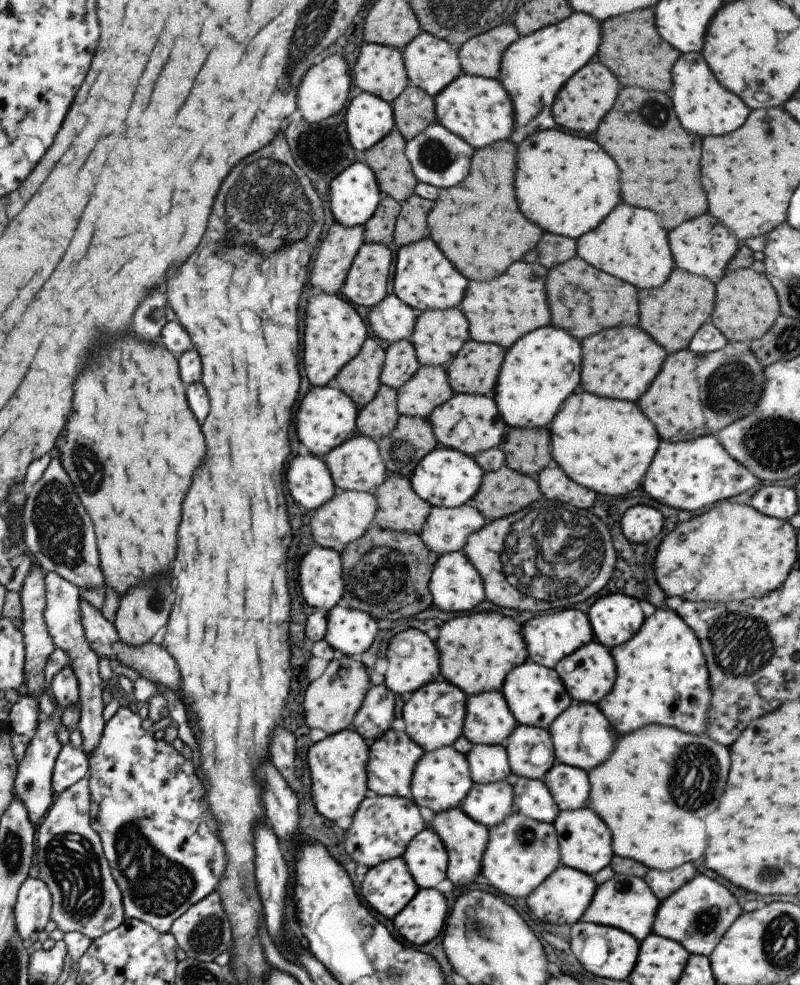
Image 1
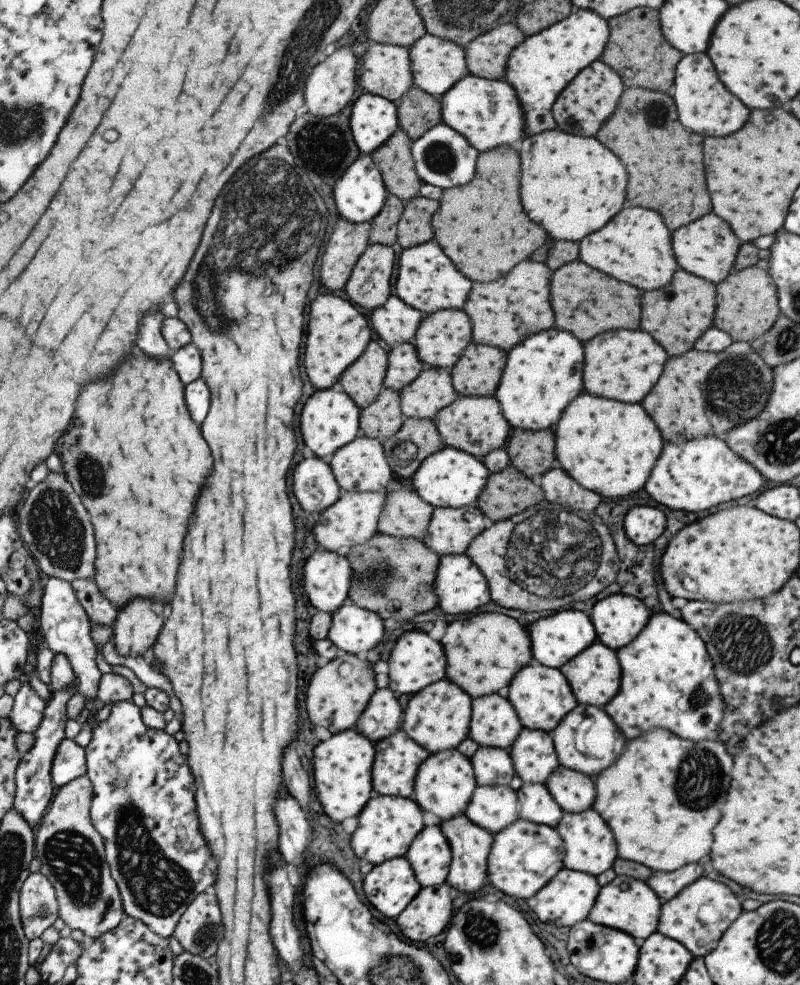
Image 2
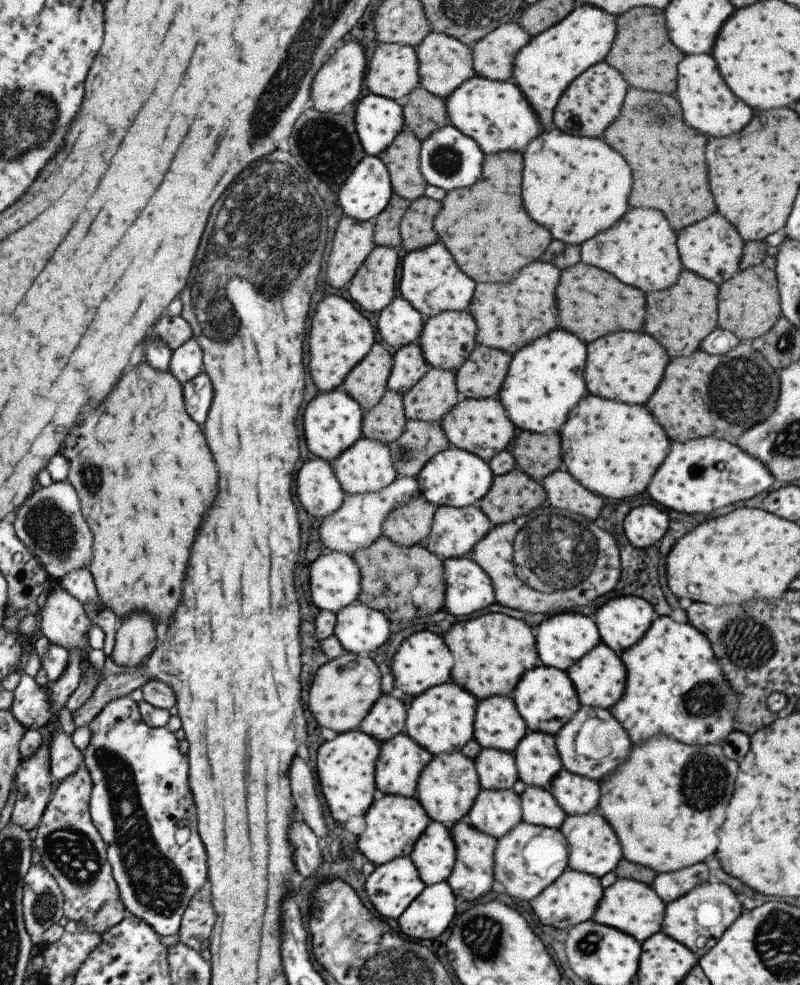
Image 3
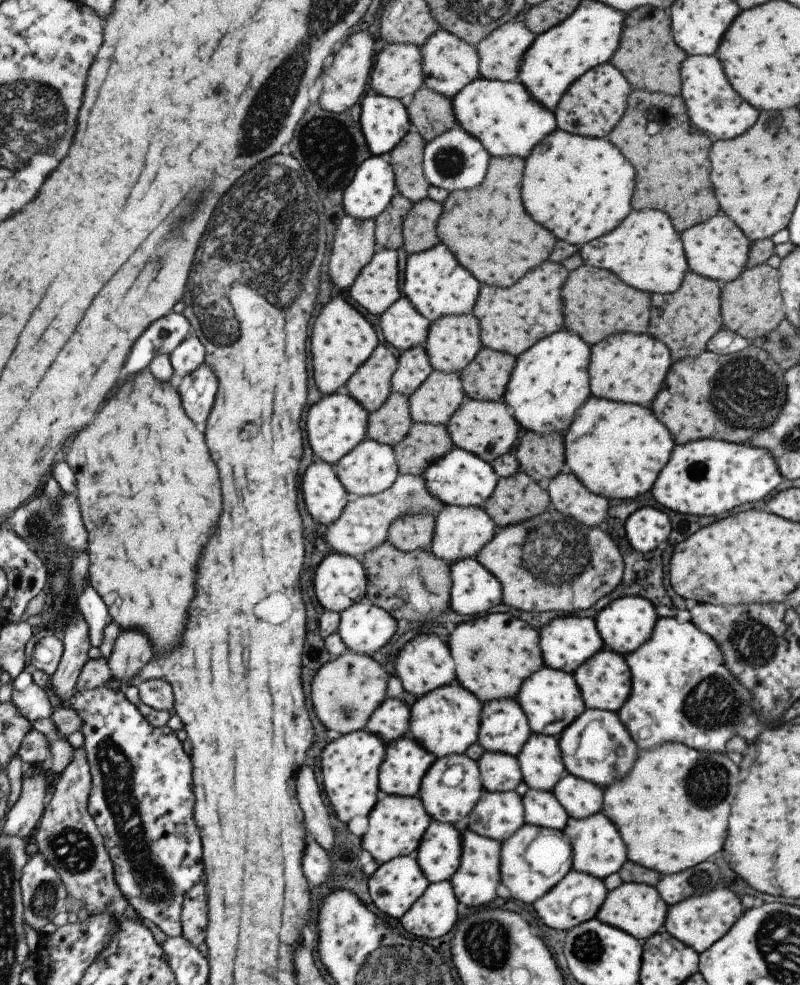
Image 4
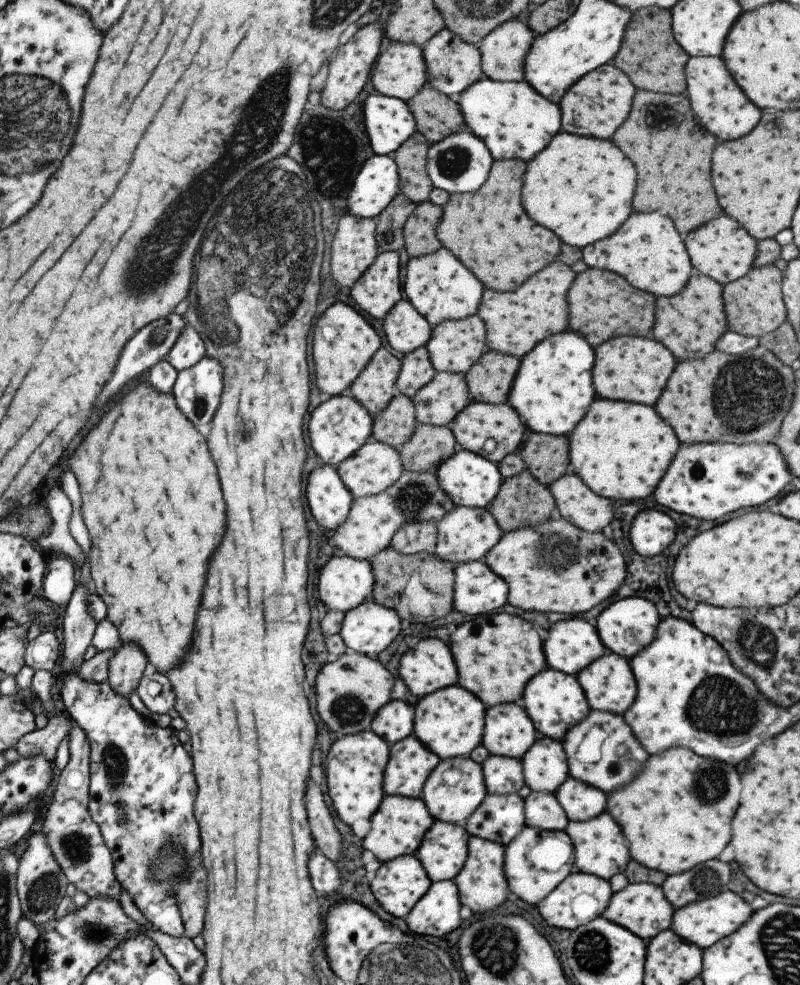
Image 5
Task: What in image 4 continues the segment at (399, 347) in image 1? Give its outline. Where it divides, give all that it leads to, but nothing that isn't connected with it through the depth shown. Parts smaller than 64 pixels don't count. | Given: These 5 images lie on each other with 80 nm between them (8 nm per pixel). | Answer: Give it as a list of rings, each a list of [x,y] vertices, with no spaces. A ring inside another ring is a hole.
[[[421,345],[401,351],[396,360],[397,368],[391,376],[391,389],[409,397],[427,380],[432,367]]]

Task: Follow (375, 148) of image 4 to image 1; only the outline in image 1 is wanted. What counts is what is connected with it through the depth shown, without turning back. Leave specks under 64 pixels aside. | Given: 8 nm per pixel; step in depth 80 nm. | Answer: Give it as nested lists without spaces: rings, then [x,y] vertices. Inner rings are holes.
[[[363,91],[345,108],[346,136],[356,152],[373,147],[394,128],[393,109],[383,99]]]

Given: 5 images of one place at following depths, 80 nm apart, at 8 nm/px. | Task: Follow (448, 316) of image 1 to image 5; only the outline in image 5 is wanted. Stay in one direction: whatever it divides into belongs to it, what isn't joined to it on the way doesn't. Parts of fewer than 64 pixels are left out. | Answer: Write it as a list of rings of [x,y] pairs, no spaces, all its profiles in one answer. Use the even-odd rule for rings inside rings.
[[[475,314],[436,324],[431,328],[429,340],[424,347],[435,372],[457,373],[463,376],[486,350],[485,341],[483,321]]]

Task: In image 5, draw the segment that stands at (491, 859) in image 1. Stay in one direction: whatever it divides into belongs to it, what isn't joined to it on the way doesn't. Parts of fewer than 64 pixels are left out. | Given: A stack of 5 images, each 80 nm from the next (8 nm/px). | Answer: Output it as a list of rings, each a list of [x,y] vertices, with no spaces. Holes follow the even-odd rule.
[[[524,826],[513,839],[507,843],[504,848],[504,859],[503,859],[503,872],[504,877],[507,883],[507,888],[515,896],[517,896],[517,900],[519,904],[531,904],[533,908],[535,905],[547,896],[549,892],[551,892],[560,882],[563,880],[572,870],[574,870],[574,854],[571,851],[569,854],[569,860],[567,862],[563,862],[555,872],[547,872],[547,870],[535,870],[533,866],[531,866],[531,862],[527,860],[527,856],[525,856],[525,852],[533,846],[533,844],[537,844],[539,842],[539,838],[543,838],[541,834],[553,834],[553,838],[557,840],[555,844],[565,844],[565,848],[567,850],[561,850],[561,852],[569,852],[569,848],[572,848],[572,844],[570,838],[563,831],[544,831],[539,830],[535,827],[527,827]]]

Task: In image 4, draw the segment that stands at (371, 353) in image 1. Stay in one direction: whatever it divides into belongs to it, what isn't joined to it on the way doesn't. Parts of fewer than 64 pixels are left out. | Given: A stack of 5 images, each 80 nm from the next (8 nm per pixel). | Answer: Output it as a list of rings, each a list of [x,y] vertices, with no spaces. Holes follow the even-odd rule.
[[[385,346],[375,348],[375,356],[347,380],[348,394],[354,398],[366,412],[375,412],[383,406],[391,394],[391,376],[397,368],[397,360]]]

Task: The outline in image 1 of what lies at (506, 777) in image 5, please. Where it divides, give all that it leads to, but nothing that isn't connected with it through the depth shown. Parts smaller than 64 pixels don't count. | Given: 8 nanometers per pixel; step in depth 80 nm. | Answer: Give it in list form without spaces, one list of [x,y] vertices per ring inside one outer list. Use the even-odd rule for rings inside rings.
[[[474,744],[465,756],[473,783],[503,781],[510,773],[503,744]]]

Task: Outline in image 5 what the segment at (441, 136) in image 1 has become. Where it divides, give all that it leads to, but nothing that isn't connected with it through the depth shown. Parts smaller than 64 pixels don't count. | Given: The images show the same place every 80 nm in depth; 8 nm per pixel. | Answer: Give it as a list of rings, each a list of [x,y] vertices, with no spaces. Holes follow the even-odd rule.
[[[464,126],[428,145],[425,170],[433,187],[451,193],[475,192],[487,178],[494,160],[480,138]]]

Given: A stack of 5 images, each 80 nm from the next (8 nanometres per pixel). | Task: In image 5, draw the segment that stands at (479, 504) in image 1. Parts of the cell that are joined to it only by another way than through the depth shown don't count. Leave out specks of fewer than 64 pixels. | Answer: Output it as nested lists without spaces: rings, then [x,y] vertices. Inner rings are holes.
[[[523,469],[523,472],[520,472],[517,476],[502,480],[497,494],[486,509],[502,532],[506,533],[507,531],[530,527],[544,521],[551,516],[553,508],[554,498],[548,487],[539,484],[527,469]]]

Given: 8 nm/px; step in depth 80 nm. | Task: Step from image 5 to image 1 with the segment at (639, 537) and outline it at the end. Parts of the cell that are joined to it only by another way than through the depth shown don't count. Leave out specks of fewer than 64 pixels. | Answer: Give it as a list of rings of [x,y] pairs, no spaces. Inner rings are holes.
[[[632,506],[620,517],[620,530],[623,536],[636,545],[645,544],[661,530],[663,519],[661,513],[649,506]]]

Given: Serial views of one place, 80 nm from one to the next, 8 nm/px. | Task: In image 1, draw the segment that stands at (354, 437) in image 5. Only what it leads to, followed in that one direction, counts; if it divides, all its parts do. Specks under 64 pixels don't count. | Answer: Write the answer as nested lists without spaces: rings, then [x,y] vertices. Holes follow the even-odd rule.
[[[332,383],[325,387],[311,388],[309,394],[303,398],[299,406],[299,416],[297,416],[297,432],[301,442],[313,455],[324,456],[326,452],[345,443],[353,436],[355,416],[358,416],[358,410],[353,403],[354,401],[346,393],[341,392]]]

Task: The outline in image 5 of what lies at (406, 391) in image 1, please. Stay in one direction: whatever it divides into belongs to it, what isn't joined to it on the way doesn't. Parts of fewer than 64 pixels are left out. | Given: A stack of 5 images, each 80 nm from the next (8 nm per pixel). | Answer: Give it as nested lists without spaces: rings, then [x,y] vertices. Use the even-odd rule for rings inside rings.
[[[435,372],[433,378],[422,386],[411,398],[414,417],[424,425],[449,426],[454,416],[470,402],[464,377],[457,373]]]

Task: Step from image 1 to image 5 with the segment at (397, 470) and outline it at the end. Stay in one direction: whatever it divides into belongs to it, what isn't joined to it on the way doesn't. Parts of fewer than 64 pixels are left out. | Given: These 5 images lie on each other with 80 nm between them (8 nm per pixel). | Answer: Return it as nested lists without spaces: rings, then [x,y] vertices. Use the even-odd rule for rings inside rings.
[[[416,423],[411,436],[397,449],[403,470],[433,473],[439,463],[455,450],[455,439],[448,426]]]

